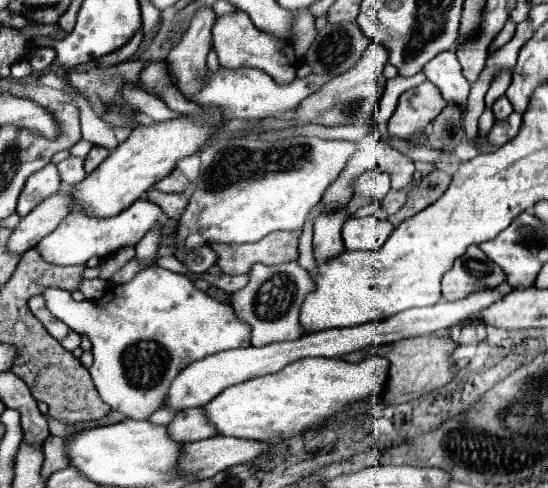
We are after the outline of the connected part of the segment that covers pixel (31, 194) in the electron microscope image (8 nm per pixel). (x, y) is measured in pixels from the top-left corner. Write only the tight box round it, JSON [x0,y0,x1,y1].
[17,163,61,217]

